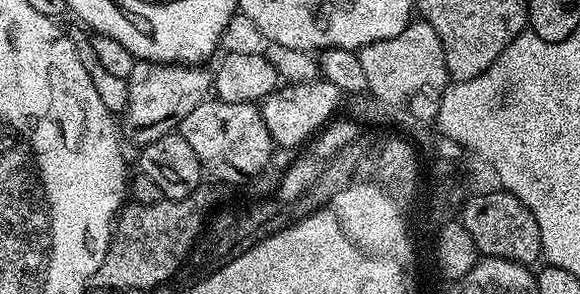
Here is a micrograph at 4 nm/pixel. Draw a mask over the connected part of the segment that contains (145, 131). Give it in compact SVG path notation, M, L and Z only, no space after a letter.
M149 59L136 62L127 80L128 104L122 113L123 138L142 148L150 141L158 141L158 137L173 134L182 117L198 109L198 105L209 98L214 87L214 75L206 68L182 63L151 63Z

